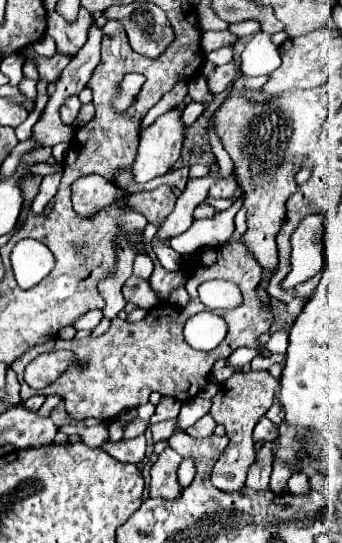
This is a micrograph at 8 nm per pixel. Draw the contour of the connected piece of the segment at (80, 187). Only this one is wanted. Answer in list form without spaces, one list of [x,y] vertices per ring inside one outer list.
[[[85,175],[73,183],[73,209],[79,217],[89,219],[101,209],[125,199],[125,191],[101,175]]]

